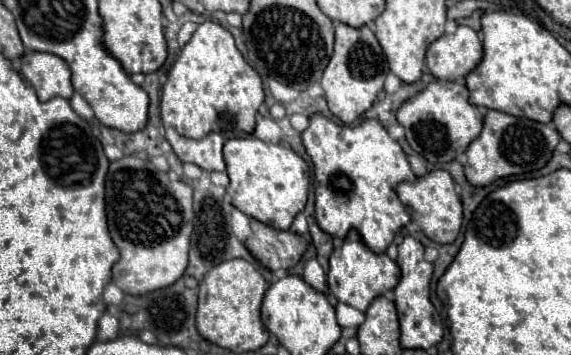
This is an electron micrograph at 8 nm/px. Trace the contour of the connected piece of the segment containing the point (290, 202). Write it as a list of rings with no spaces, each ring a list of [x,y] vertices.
[[[250,135],[244,139],[230,139],[224,143],[224,161],[228,165],[228,177],[230,177],[230,185],[228,185],[228,195],[232,197],[232,205],[236,209],[240,209],[244,215],[258,219],[274,229],[280,231],[288,231],[294,217],[304,209],[306,205],[306,197],[308,197],[308,185],[310,185],[310,175],[308,175],[308,163],[288,145],[274,145],[274,143],[266,143],[260,141],[258,137]]]

